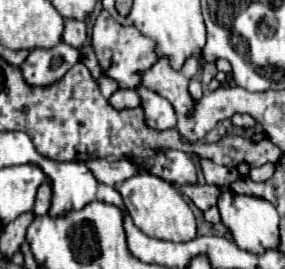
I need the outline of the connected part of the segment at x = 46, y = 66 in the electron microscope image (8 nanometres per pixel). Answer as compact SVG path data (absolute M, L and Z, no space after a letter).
M61 41L51 49L33 49L21 65L21 71L27 83L43 87L59 81L79 61L79 49Z

